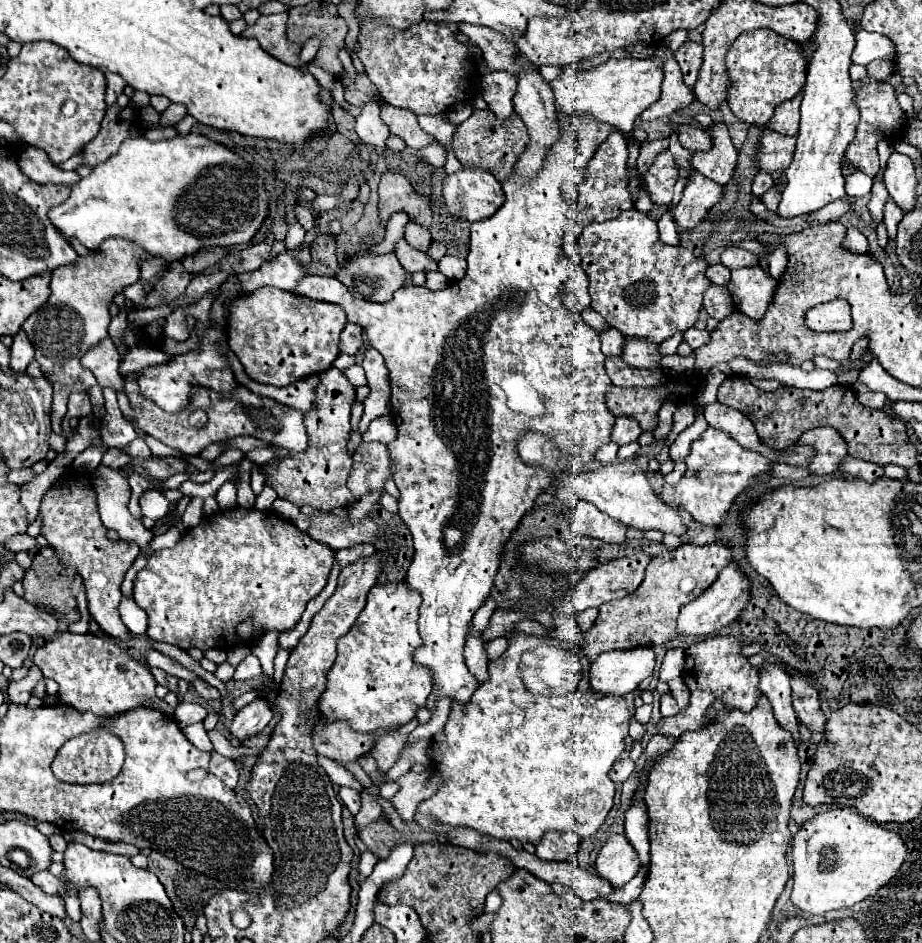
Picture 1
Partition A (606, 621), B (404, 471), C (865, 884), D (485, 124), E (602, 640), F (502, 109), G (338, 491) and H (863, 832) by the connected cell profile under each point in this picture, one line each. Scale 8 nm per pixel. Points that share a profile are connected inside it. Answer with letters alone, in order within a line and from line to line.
A E
B
C H
D
F
G

